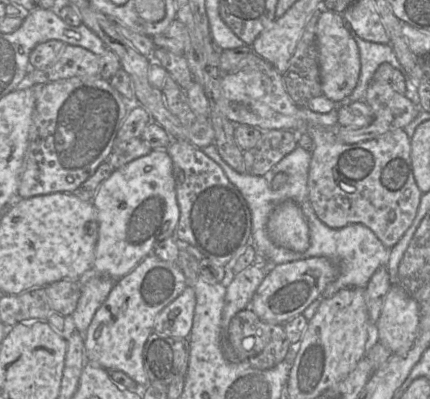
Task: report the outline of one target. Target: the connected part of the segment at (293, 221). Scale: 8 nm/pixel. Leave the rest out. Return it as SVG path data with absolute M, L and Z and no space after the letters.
M292 201L280 204L267 223L270 240L277 246L305 252L310 246L309 226L301 208Z

